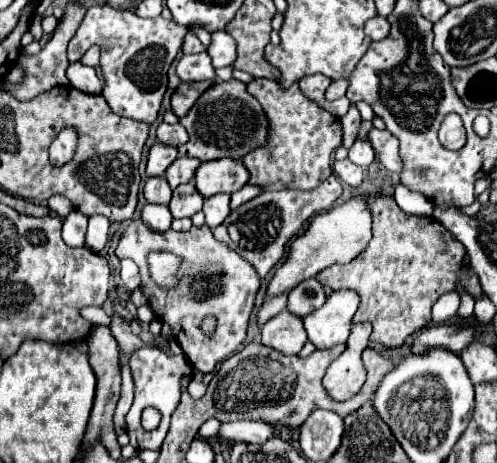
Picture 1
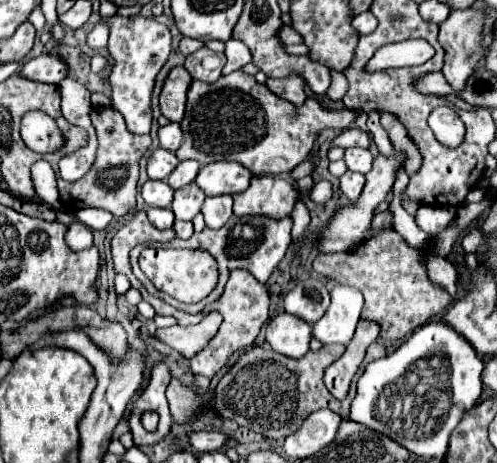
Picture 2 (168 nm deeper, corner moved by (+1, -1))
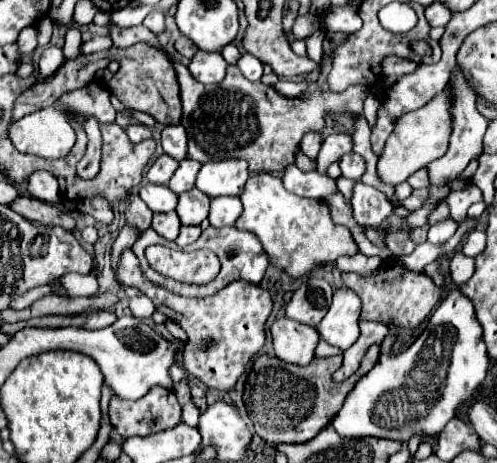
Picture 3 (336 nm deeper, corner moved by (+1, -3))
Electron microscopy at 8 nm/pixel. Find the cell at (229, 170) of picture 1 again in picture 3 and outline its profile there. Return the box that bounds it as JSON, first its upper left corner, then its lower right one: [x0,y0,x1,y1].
[195,159,247,197]

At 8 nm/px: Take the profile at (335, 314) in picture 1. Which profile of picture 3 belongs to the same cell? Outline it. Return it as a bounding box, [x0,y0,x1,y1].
[317,289,361,351]

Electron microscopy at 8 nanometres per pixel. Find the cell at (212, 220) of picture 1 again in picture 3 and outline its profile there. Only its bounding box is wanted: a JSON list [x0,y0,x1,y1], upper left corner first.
[209,197,243,229]

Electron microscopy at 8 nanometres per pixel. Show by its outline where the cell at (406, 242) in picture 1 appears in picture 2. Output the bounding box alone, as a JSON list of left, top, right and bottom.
[313,229,453,339]

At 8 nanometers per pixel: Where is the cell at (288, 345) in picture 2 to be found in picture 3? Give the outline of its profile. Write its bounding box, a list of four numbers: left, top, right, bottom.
[271,317,319,365]

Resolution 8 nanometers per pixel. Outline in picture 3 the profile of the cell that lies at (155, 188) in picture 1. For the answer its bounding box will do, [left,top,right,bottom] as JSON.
[139,183,177,213]

